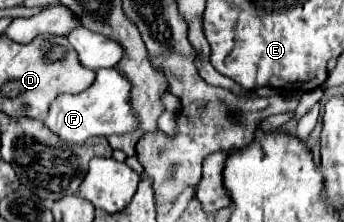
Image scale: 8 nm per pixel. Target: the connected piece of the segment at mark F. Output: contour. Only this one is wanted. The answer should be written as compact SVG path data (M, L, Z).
M98 69L94 83L78 95L58 95L50 105L44 125L62 141L84 143L96 135L122 135L138 127L138 117L130 105L130 85L114 69Z

